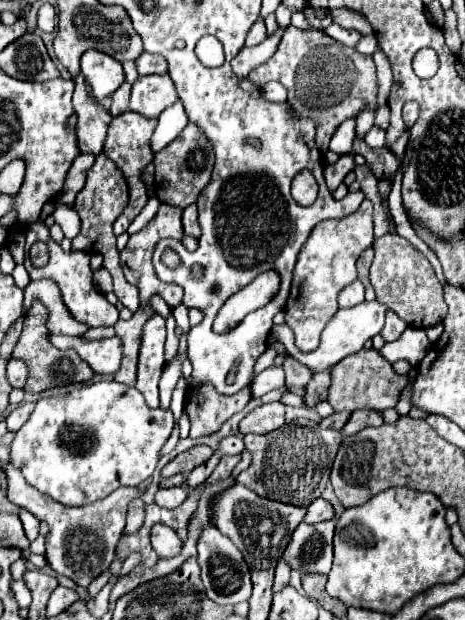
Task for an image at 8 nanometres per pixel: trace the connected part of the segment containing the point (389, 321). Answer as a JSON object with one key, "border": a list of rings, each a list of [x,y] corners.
{"border":[[[388,310],[386,312],[386,324],[384,324],[384,328],[382,328],[382,338],[386,340],[386,342],[392,342],[392,340],[396,340],[396,338],[400,338],[400,334],[406,330],[406,322],[400,318],[400,316],[396,316],[396,312],[392,312],[392,310]]]}

